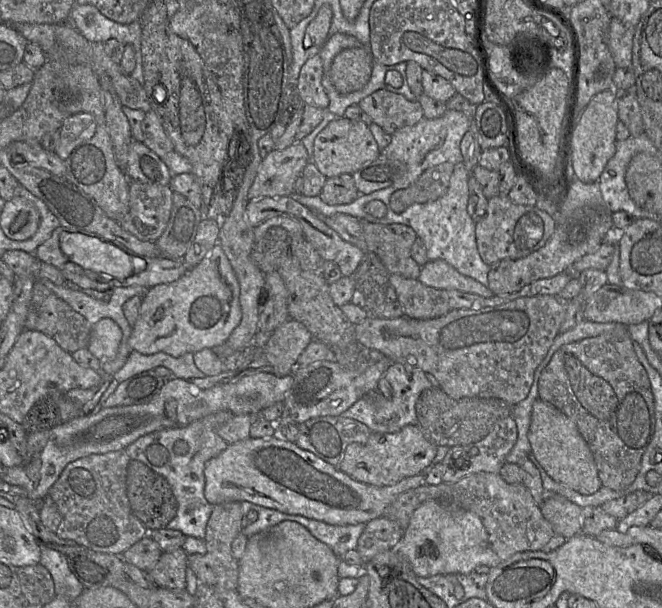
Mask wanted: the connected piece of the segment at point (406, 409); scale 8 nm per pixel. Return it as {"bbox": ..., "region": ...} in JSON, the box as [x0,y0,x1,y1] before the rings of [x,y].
{"bbox":[341,362,433,433],"region":[[[393,362],[384,375],[393,390],[393,396],[390,399],[375,390],[364,395],[341,415],[355,419],[365,424],[372,432],[378,433],[394,433],[407,425],[418,425],[416,401],[423,390],[433,387],[426,372],[416,367],[406,367],[401,363]]]}

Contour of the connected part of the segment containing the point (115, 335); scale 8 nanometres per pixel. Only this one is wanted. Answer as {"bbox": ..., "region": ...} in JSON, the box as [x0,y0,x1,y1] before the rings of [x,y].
{"bbox":[87,318,122,359],"region":[[[110,318],[101,319],[92,327],[87,349],[98,359],[113,359],[122,340],[122,330]]]}

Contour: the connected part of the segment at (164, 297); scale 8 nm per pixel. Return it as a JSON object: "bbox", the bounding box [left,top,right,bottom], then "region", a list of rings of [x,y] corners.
{"bbox":[128,244,241,357],"region":[[[215,244],[210,252],[178,280],[150,288],[142,298],[139,315],[132,327],[128,345],[131,351],[144,355],[164,352],[173,357],[196,353],[205,348],[215,349],[224,344],[241,321],[240,287],[233,268],[221,245]]]}

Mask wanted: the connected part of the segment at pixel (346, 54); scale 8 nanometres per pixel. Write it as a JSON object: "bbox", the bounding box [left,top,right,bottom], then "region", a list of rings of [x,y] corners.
{"bbox":[331,46,373,94],"region":[[[368,46],[342,50],[332,62],[331,82],[342,94],[361,90],[371,77],[372,66],[373,56]]]}

